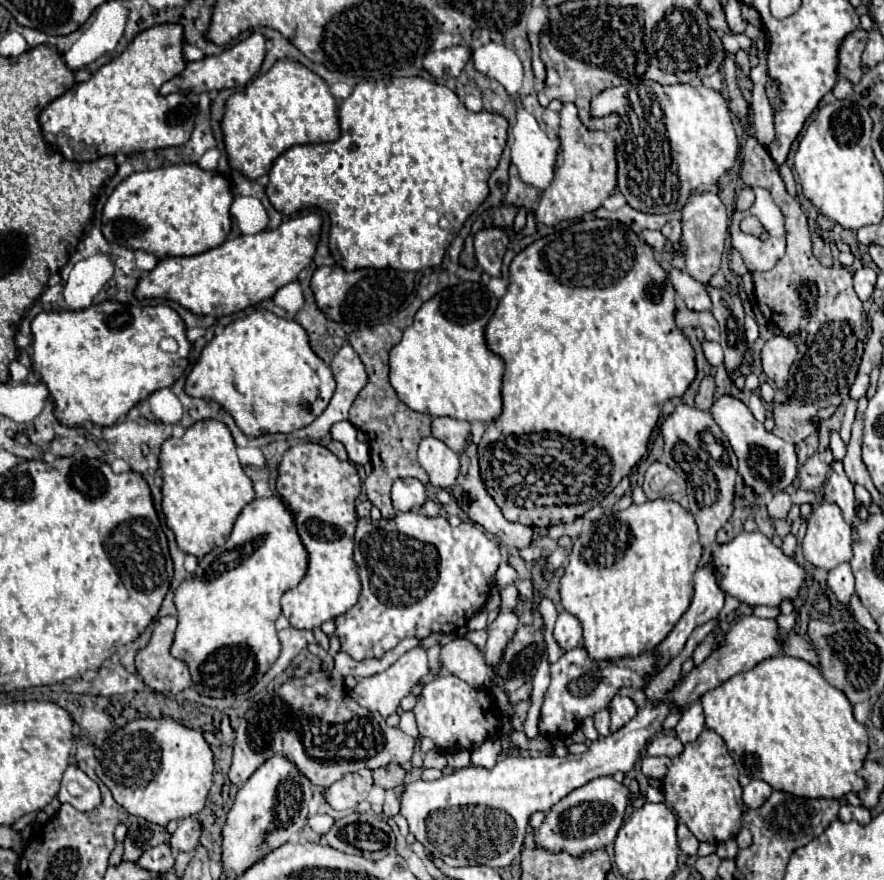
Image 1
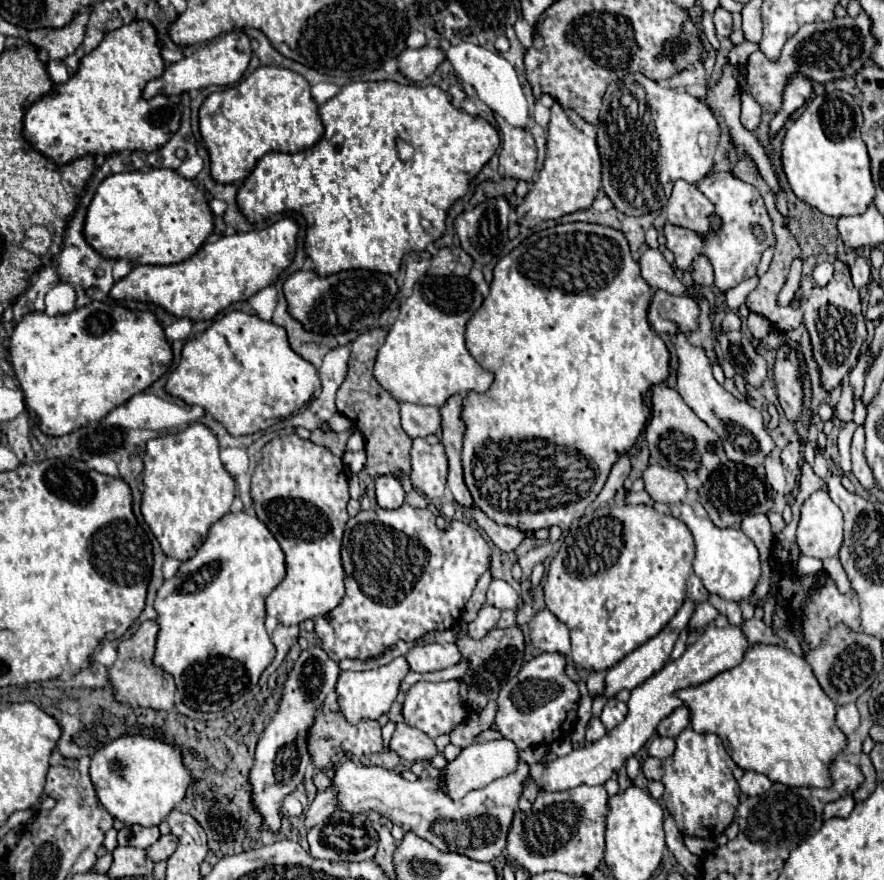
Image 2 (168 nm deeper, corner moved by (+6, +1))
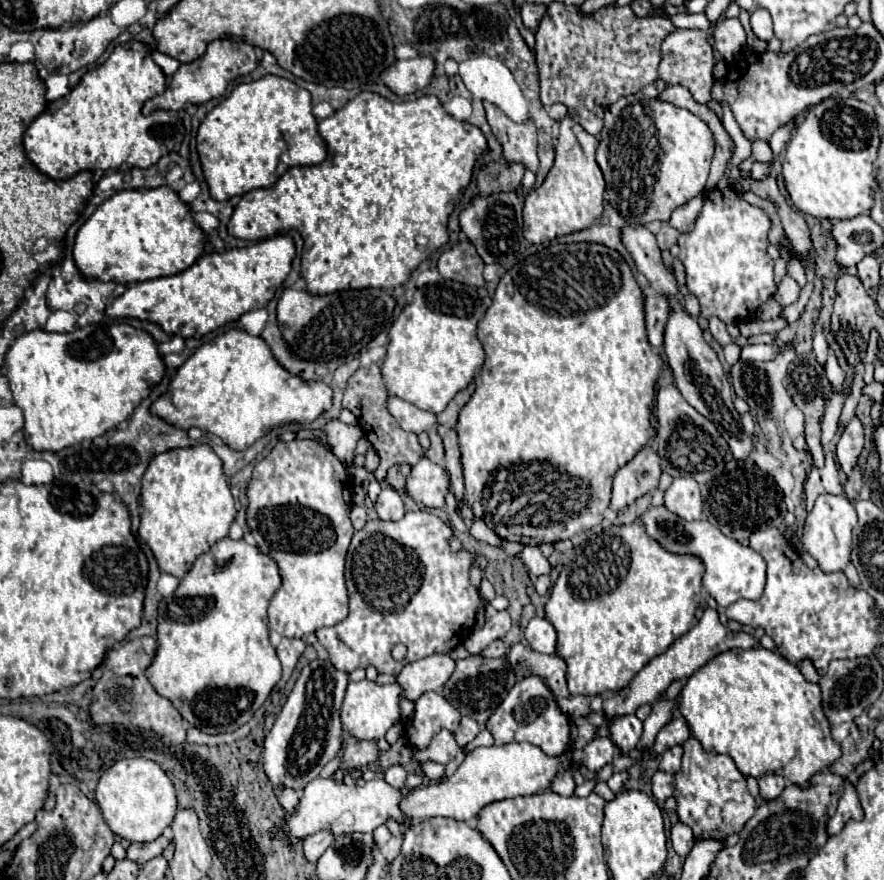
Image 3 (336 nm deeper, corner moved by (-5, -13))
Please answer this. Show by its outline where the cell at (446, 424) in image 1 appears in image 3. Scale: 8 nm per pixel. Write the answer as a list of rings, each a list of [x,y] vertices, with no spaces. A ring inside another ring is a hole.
[[[388,397],[388,411],[390,415],[398,421],[398,425],[404,431],[412,431],[412,433],[422,433],[428,431],[430,427],[436,425],[436,415],[428,413],[428,411],[420,411],[418,407],[414,407],[412,403],[400,399],[400,397]]]

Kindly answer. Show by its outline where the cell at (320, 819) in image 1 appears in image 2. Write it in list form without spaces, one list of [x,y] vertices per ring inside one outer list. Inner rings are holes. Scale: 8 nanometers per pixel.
[[[288,795],[283,800],[283,811],[290,816],[300,816],[304,814],[304,808],[300,802],[293,796]]]

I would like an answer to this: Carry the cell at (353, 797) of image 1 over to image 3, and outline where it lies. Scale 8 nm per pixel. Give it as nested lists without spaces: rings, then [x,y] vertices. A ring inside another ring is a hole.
[[[318,831],[316,835],[310,835],[302,847],[304,859],[308,863],[316,863],[322,857],[322,853],[330,847],[330,843],[332,843],[332,835],[328,835],[328,831]]]

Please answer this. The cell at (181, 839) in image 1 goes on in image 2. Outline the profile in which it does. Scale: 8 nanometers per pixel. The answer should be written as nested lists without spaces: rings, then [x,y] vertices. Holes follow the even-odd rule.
[[[173,833],[163,835],[157,843],[153,843],[153,845],[147,849],[149,861],[157,863],[157,861],[163,861],[163,859],[169,859],[169,857],[175,853],[177,845],[179,845],[179,839],[177,839]]]

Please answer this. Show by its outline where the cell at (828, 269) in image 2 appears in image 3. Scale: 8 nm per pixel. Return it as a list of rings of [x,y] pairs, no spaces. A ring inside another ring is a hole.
[[[744,345],[740,359],[744,361],[768,361],[774,359],[776,347],[774,345]]]

